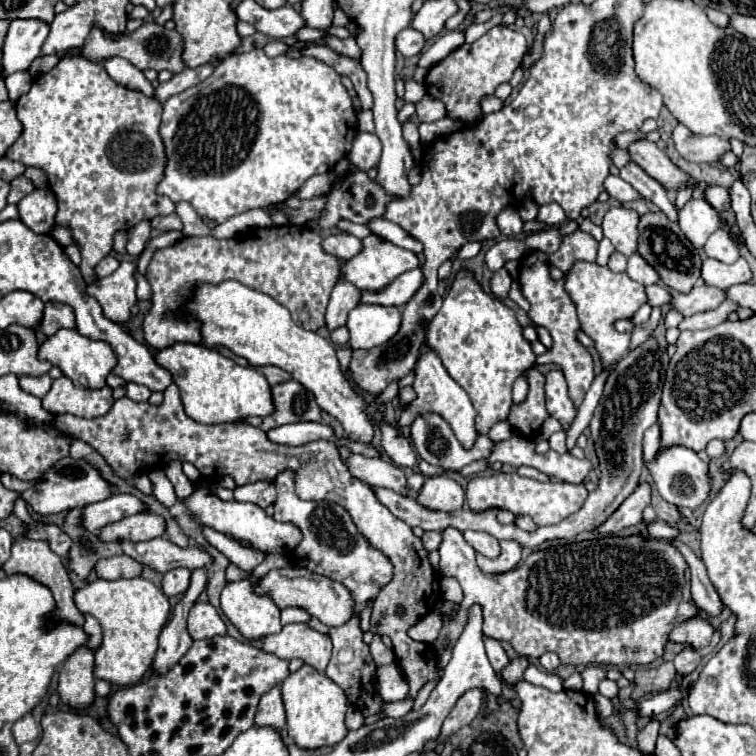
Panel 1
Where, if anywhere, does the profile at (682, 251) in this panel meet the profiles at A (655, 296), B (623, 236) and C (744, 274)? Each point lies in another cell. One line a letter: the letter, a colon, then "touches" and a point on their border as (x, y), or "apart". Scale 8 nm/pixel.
A: touches (664, 285)
B: touches (638, 234)
C: touches (700, 269)

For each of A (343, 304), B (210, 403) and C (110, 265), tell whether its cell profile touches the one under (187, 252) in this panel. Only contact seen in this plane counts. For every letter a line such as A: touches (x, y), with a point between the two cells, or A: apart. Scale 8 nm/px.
A: touches (328, 301)
B: touches (179, 341)
C: apart

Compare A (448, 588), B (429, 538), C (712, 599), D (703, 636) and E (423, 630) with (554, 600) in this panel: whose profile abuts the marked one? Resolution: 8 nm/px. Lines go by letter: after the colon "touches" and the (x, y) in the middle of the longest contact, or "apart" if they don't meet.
A: touches (459, 585)
B: touches (441, 540)
C: touches (690, 574)
D: touches (679, 625)
E: touches (439, 632)

